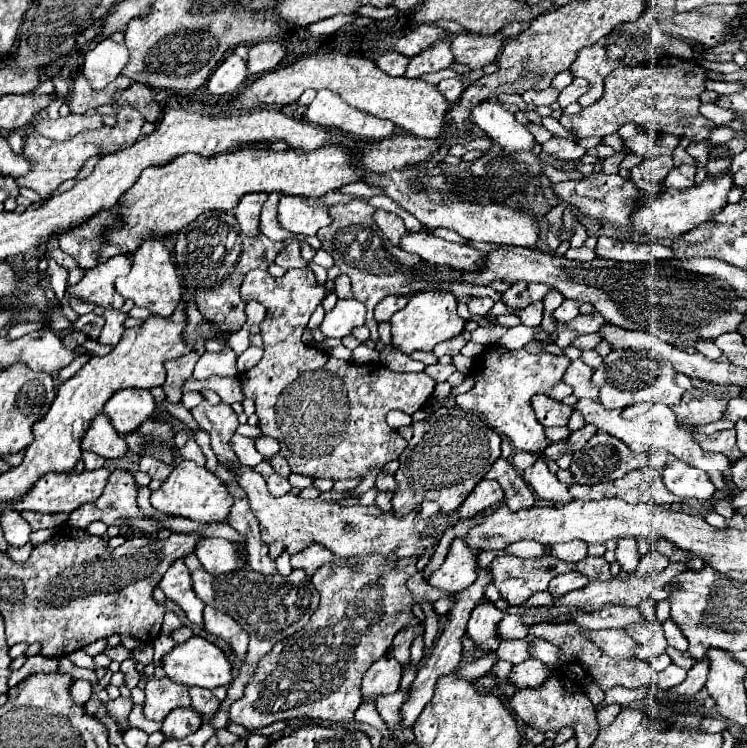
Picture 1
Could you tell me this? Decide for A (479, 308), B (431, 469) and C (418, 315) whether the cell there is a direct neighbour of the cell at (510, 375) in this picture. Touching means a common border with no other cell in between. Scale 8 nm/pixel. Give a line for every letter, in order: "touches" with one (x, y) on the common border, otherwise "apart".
A: apart
B: touches (481, 417)
C: apart

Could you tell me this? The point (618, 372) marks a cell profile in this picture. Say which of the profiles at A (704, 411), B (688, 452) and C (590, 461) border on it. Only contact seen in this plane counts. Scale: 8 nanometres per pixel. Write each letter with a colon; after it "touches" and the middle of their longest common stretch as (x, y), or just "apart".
A: touches (679, 400)
B: touches (608, 408)
C: apart

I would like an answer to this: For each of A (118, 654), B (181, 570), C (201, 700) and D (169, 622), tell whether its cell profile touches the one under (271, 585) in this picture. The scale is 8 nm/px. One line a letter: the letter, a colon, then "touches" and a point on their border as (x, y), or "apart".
A: apart
B: touches (194, 591)
C: touches (217, 710)
D: apart

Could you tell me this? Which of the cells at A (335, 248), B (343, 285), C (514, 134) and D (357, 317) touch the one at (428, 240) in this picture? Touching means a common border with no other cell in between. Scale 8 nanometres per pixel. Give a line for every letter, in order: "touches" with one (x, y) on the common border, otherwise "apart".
A: touches (411, 253)
B: apart
C: apart
D: apart

